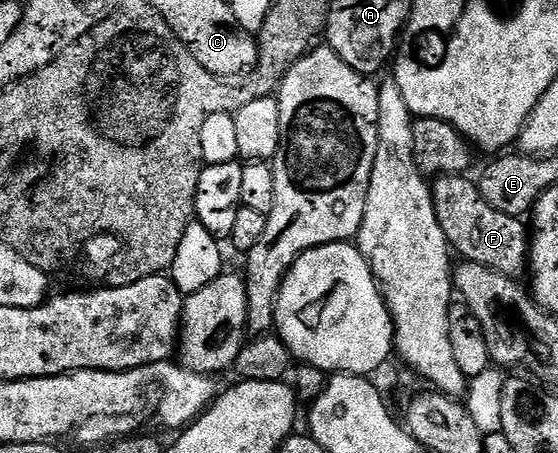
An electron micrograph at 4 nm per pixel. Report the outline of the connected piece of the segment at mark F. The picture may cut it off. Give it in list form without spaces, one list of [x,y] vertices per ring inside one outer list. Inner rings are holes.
[[[442,176],[437,177],[431,182],[432,199],[434,201],[434,211],[438,215],[438,223],[446,235],[449,246],[463,260],[482,263],[482,267],[490,267],[507,277],[517,279],[525,276],[526,270],[530,265],[530,229],[521,218],[511,217],[486,203],[486,199],[480,194],[480,186],[475,180],[467,181],[467,176],[459,177]]]

